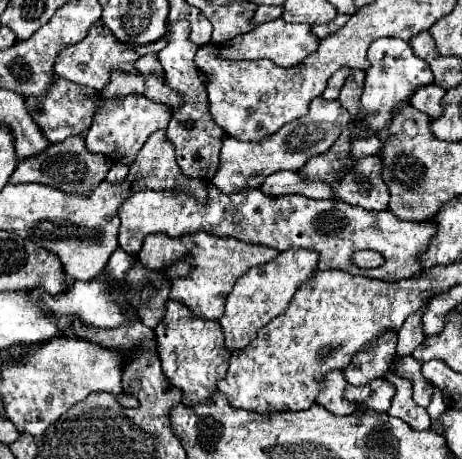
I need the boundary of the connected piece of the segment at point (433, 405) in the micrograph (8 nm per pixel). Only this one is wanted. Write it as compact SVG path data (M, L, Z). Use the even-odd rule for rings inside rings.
M432 385L432 387L434 394L432 394L432 402L430 402L430 406L428 406L428 414L430 414L432 420L438 422L438 416L440 416L442 412L446 412L446 404L444 404L442 390L438 390L438 386Z

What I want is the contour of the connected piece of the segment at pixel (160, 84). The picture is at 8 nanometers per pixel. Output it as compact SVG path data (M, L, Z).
M150 78L146 82L146 94L144 96L148 96L150 100L156 100L156 102L164 102L170 108L174 108L174 106L180 104L180 96L174 90L170 90L164 84L164 80L158 80L158 78Z

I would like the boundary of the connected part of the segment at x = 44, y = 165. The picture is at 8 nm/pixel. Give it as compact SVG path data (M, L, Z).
M72 136L70 140L64 140L60 144L50 144L48 150L44 150L40 156L32 156L28 160L22 160L14 174L10 176L10 184L22 184L22 182L38 182L38 184L48 184L54 188L60 188L64 192L74 192L74 194L88 194L94 190L108 174L110 164L106 156L92 154L84 146L82 136Z

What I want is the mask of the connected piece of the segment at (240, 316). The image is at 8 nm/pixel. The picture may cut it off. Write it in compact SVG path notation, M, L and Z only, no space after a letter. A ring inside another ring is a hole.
M286 250L280 252L276 260L262 266L254 266L248 274L244 274L244 278L240 278L236 282L236 288L228 294L224 316L219 320L226 336L226 348L234 352L248 346L262 326L266 326L272 318L284 314L294 292L304 282L314 278L316 272L318 272L318 254L310 250Z

